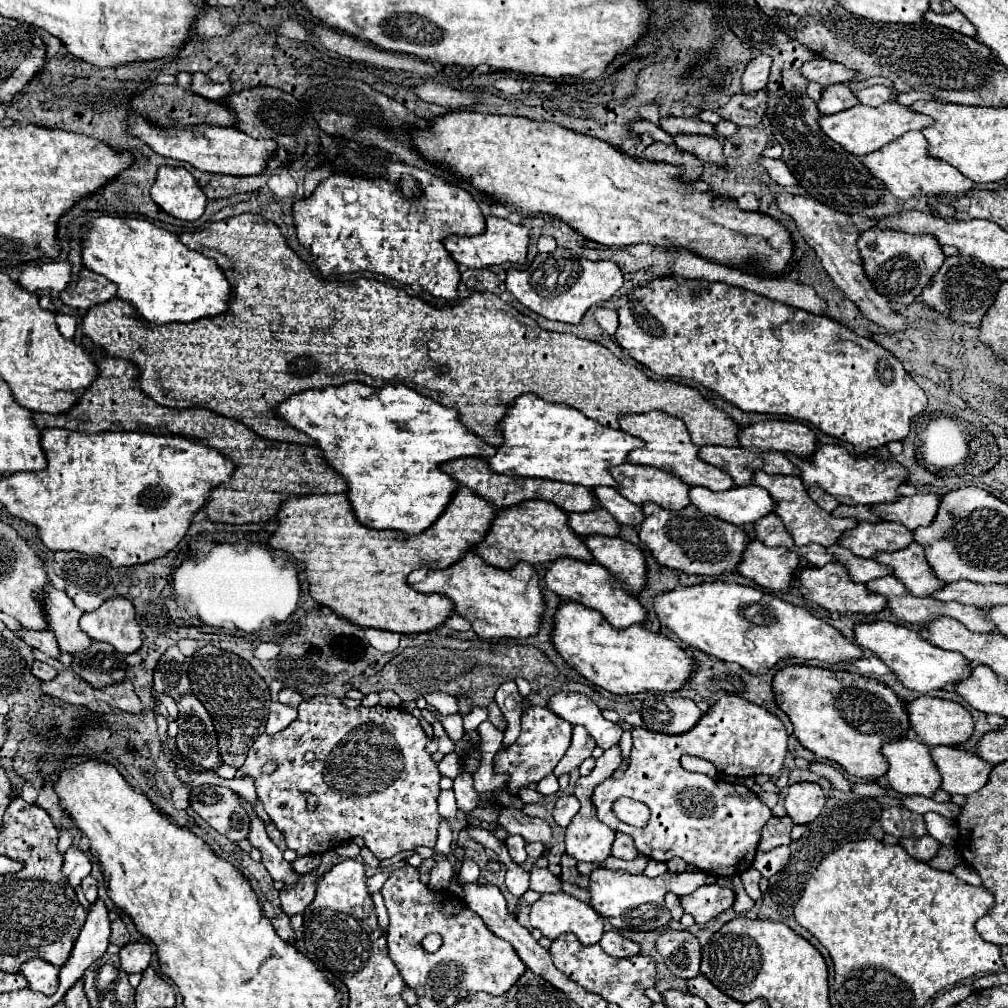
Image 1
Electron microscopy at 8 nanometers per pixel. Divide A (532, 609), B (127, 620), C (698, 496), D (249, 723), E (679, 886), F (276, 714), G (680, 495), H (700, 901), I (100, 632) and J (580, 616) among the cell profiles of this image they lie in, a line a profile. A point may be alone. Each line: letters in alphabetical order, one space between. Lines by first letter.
A
B I
C
D
E
F
G
H
J

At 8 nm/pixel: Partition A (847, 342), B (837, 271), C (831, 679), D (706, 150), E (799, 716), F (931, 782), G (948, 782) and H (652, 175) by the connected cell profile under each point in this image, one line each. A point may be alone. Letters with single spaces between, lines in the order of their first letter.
A
B
C E
D
F
G
H

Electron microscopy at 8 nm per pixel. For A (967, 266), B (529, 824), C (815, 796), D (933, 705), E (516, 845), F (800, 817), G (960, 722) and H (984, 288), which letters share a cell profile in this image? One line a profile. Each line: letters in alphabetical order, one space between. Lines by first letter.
A H
B
C F
D G
E

